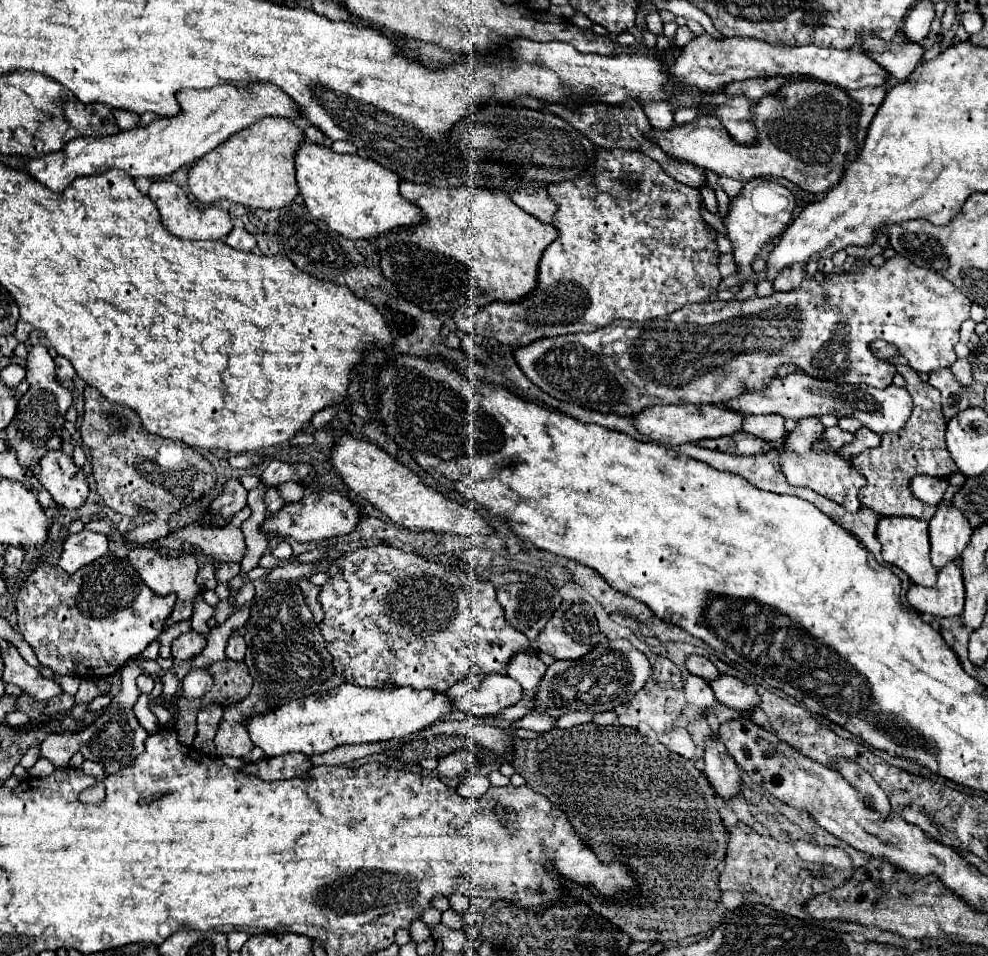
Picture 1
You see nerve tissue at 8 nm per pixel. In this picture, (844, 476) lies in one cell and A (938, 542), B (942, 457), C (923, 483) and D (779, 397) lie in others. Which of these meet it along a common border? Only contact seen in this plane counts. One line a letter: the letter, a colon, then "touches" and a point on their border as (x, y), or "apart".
A: apart
B: touches (863, 475)
C: apart
D: touches (808, 416)

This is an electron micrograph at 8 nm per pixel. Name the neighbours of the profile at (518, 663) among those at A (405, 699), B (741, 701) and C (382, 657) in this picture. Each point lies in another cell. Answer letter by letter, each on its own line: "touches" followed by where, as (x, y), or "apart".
A: apart
B: apart
C: touches (517, 652)

